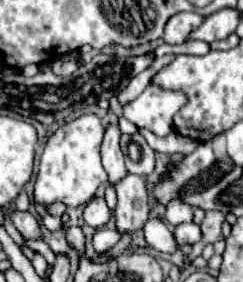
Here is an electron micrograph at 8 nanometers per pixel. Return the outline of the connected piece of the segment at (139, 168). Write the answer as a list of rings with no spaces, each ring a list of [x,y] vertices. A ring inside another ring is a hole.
[[[123,134],[123,136],[121,136],[121,150],[123,150],[123,154],[127,156],[127,158],[125,158],[125,164],[127,164],[127,170],[129,170],[131,174],[137,174],[137,176],[143,176],[143,178],[145,178],[145,176],[149,176],[149,174],[155,170],[155,152],[149,148],[149,144],[145,142],[145,138],[143,138],[141,134],[131,134],[131,136],[129,136],[129,134]],[[129,142],[137,142],[137,144],[141,146],[141,160],[139,160],[139,162],[133,162],[133,160],[127,156],[127,146],[129,146]]]

